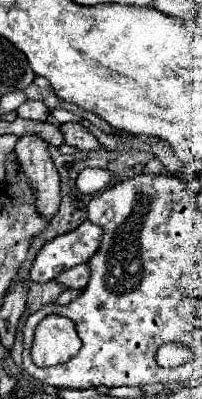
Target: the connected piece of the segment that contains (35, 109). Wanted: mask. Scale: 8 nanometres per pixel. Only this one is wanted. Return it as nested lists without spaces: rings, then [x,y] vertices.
[[[25,101],[17,109],[17,117],[21,119],[33,119],[33,121],[45,121],[49,115],[49,109],[41,101]]]

